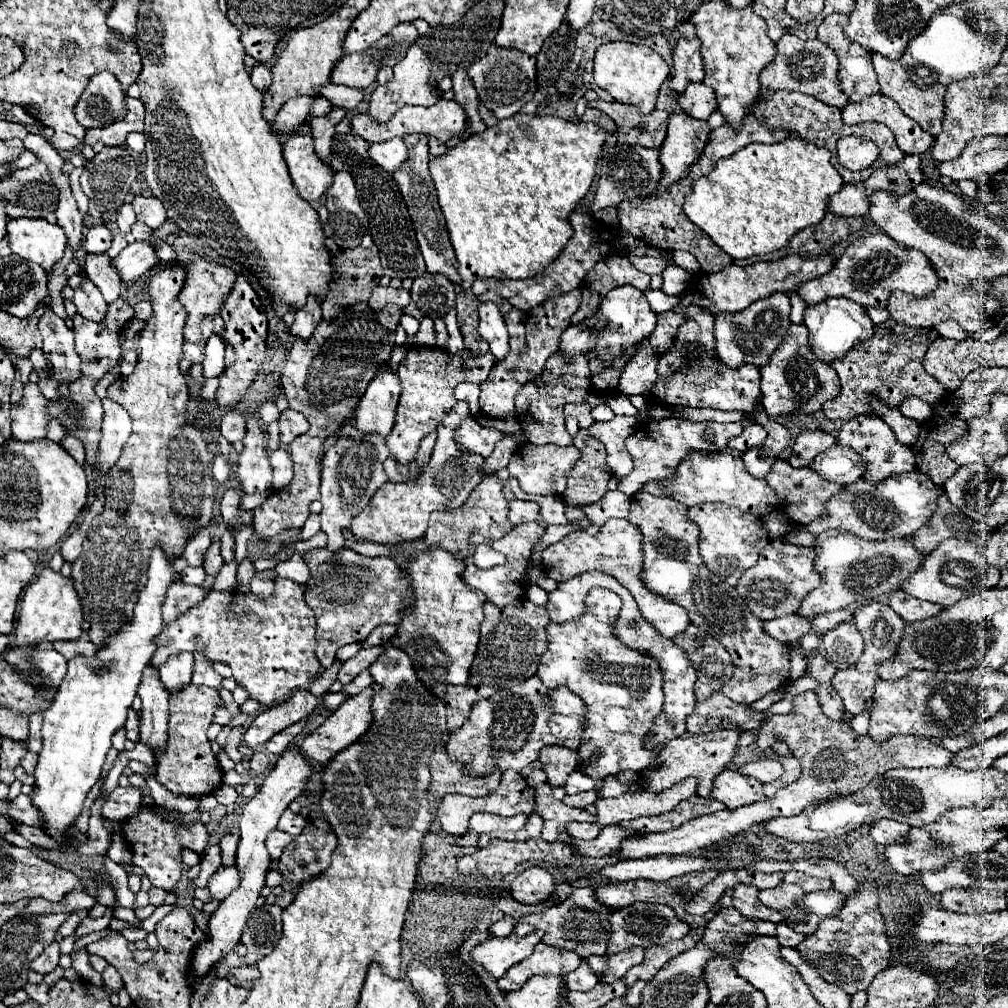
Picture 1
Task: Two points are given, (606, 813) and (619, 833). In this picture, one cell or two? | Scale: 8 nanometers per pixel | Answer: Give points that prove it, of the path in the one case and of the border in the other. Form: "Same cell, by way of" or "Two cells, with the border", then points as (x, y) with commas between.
Two cells, with the border (566, 833), (577, 838), (592, 840), (599, 835), (599, 832), (605, 826), (618, 825)

